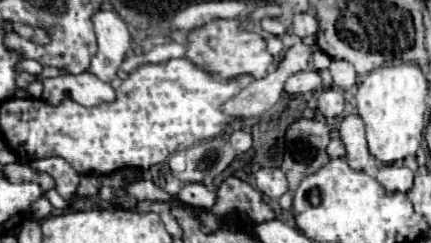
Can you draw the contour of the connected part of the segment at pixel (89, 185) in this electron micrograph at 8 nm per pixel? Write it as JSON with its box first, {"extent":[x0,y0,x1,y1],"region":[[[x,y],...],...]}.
{"extent":[77,175,101,197],"region":[[[83,175],[81,183],[79,183],[79,189],[77,189],[77,195],[83,195],[83,197],[93,195],[93,193],[99,191],[99,187],[101,187],[101,183],[95,175]]]}

